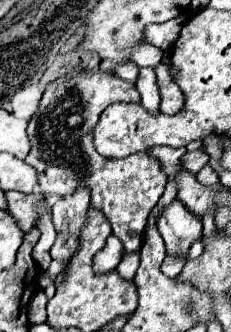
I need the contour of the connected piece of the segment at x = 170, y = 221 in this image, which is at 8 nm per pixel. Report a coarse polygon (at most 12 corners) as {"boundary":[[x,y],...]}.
{"boundary":[[175,199],[157,215],[169,255],[187,255],[201,219]]}

